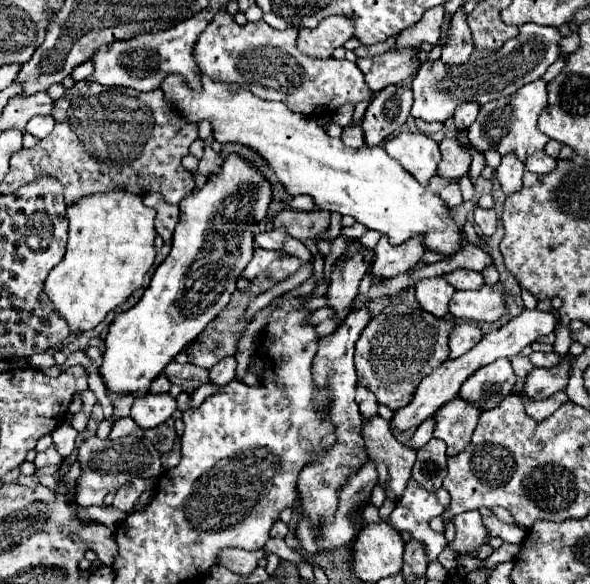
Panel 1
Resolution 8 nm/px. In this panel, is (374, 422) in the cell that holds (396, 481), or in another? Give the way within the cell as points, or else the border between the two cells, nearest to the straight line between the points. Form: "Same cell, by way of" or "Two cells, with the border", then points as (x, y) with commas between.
Same cell, by way of (398, 482), (395, 468)

